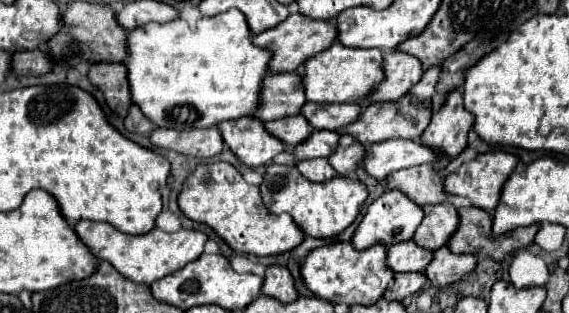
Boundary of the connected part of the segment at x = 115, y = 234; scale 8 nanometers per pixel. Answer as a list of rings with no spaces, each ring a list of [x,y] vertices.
[[[79,221],[75,225],[77,225],[75,227],[77,235],[97,255],[97,259],[107,259],[121,275],[129,277],[135,283],[145,283],[145,285],[151,285],[153,281],[173,271],[179,271],[189,261],[195,261],[203,253],[203,247],[207,241],[207,235],[197,229],[179,229],[175,233],[167,233],[155,227],[145,235],[127,235],[109,223]]]

